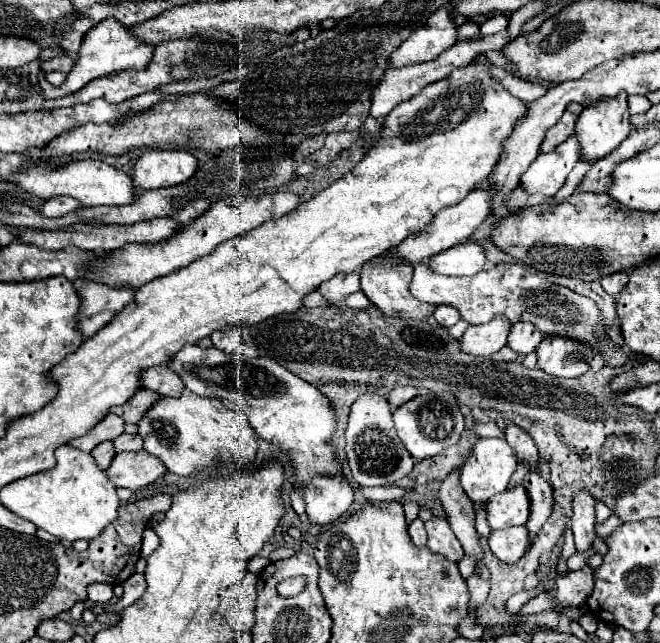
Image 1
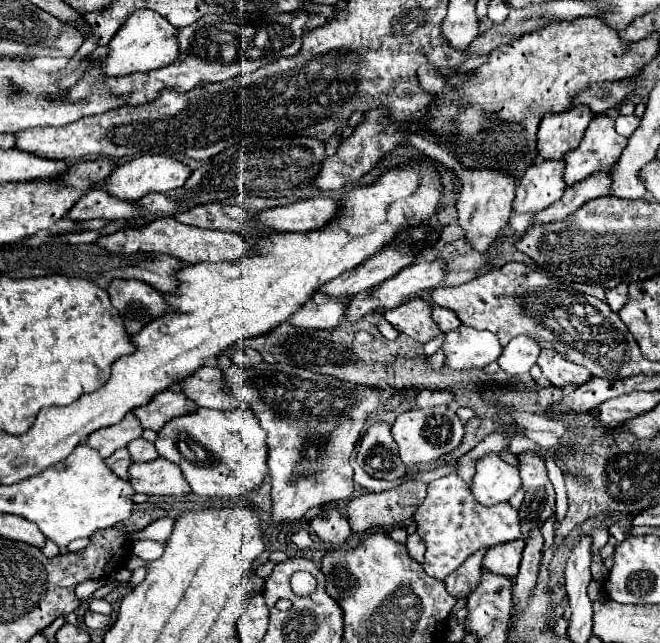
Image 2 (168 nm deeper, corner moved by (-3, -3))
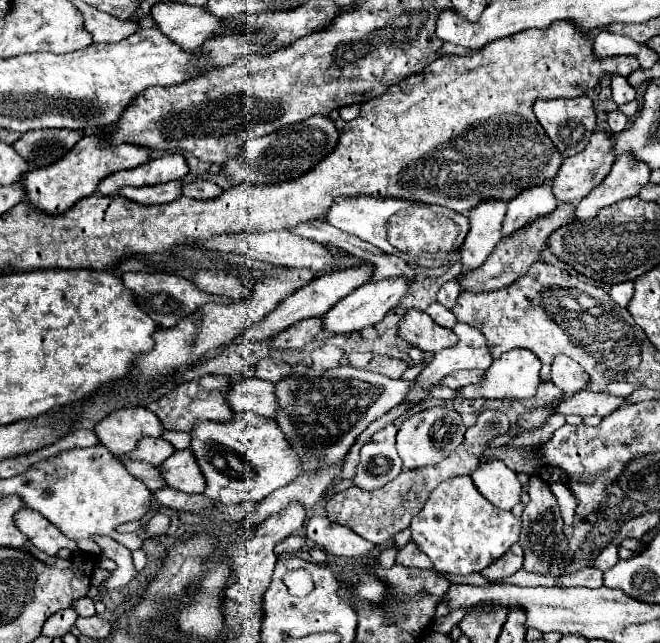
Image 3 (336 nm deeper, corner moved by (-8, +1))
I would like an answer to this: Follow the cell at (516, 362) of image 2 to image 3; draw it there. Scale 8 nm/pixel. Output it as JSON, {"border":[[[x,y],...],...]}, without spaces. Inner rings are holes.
{"border":[[[512,349],[508,353],[502,353],[498,359],[494,359],[494,363],[490,365],[490,369],[486,371],[484,381],[476,383],[476,385],[466,385],[462,389],[456,389],[460,397],[464,399],[524,399],[524,397],[532,397],[536,393],[536,385],[540,383],[540,367],[542,363],[538,361],[538,357],[534,357],[532,351],[528,349]]]}

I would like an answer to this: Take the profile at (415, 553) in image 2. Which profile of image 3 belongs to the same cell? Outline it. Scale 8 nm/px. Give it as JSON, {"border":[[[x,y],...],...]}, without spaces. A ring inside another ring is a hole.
{"border":[[[408,543],[398,551],[396,563],[406,565],[406,567],[418,567],[418,569],[432,569],[432,563],[427,555],[424,555],[416,543]]]}

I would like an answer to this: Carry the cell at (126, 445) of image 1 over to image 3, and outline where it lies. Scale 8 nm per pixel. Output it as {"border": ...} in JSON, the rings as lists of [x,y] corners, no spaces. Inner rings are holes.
{"border":[[[146,437],[146,439],[140,439],[136,449],[130,451],[130,459],[140,459],[140,461],[146,461],[150,465],[160,465],[164,463],[166,457],[170,457],[176,449],[164,441],[162,437]]]}

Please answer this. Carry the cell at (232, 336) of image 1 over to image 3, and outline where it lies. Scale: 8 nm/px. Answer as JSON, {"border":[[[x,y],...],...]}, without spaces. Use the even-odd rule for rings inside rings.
{"border":[[[264,357],[256,363],[256,377],[268,379],[272,383],[286,377],[288,373],[290,373],[290,365],[284,363],[282,359],[278,359],[278,357]]]}

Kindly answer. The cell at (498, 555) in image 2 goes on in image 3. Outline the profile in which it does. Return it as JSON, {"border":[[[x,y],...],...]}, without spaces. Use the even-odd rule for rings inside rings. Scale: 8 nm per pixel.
{"border":[[[514,543],[514,547],[510,547],[510,551],[506,551],[506,555],[502,555],[498,561],[490,563],[482,571],[482,575],[488,579],[500,579],[500,577],[514,575],[516,571],[522,569],[522,561],[524,561],[524,551],[520,543]]]}

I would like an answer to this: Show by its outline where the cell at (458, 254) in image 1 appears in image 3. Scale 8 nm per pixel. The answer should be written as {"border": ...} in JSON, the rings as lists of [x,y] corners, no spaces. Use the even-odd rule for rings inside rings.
{"border":[[[406,275],[400,277],[388,277],[388,279],[380,279],[380,281],[370,281],[364,283],[362,287],[358,287],[358,291],[352,291],[350,295],[346,295],[346,299],[340,299],[324,317],[324,329],[330,333],[350,333],[350,331],[360,331],[364,327],[370,327],[374,323],[378,323],[388,311],[392,311],[400,299],[408,293],[412,279]]]}

